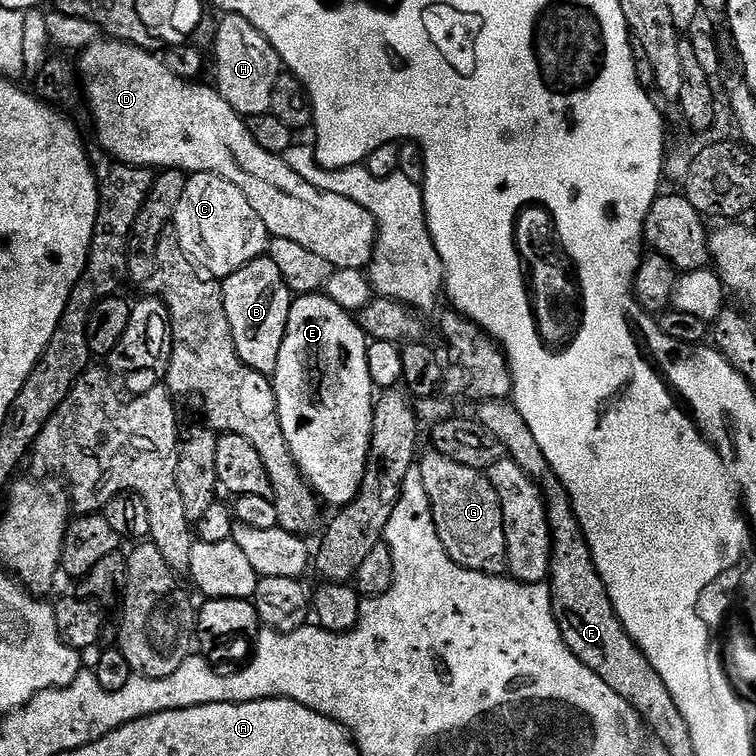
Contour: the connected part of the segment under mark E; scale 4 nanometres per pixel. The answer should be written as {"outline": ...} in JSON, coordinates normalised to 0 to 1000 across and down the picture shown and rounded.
{"outline":[[[397,389],[388,396],[378,442],[373,447],[373,463],[368,463],[368,484],[357,501],[381,597],[396,614],[398,628],[430,668],[454,669],[464,664],[476,651],[481,630],[487,626],[497,542],[487,478],[488,454],[488,446],[476,433],[472,419],[447,405],[447,399],[431,389]]]}

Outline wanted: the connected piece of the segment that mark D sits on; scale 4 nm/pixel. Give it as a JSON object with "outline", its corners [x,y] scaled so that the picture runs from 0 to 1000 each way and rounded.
{"outline":[[[157,50],[142,52],[128,52],[127,57],[104,70],[103,101],[111,104],[116,115],[116,138],[122,142],[131,194],[143,205],[163,217],[179,217],[188,222],[237,222],[249,230],[280,228],[284,233],[299,235],[299,241],[315,246],[315,251],[325,257],[331,272],[336,272],[341,288],[347,288],[352,304],[361,313],[384,315],[384,320],[394,320],[394,325],[415,331],[415,336],[431,341],[440,356],[485,356],[500,316],[497,290],[474,272],[474,267],[410,246],[410,241],[401,238],[374,209],[341,193],[324,155],[315,152],[284,115],[275,112],[274,116],[270,111],[259,111],[265,108],[250,108],[245,102],[230,98],[221,83],[213,75],[210,79],[197,65],[181,63]]]}

